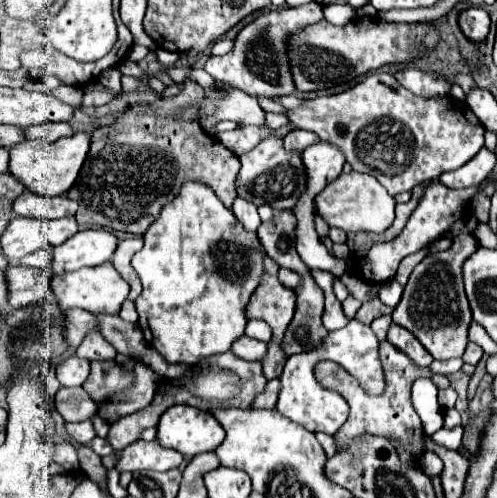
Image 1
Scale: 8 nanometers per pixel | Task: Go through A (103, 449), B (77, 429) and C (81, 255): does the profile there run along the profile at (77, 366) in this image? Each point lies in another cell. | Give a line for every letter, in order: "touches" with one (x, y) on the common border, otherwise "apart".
A: apart
B: apart
C: apart

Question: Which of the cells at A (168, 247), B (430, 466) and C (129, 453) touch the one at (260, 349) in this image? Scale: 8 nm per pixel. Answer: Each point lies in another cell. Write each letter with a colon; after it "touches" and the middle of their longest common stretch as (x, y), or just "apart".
A: touches (236, 339)
B: apart
C: apart

